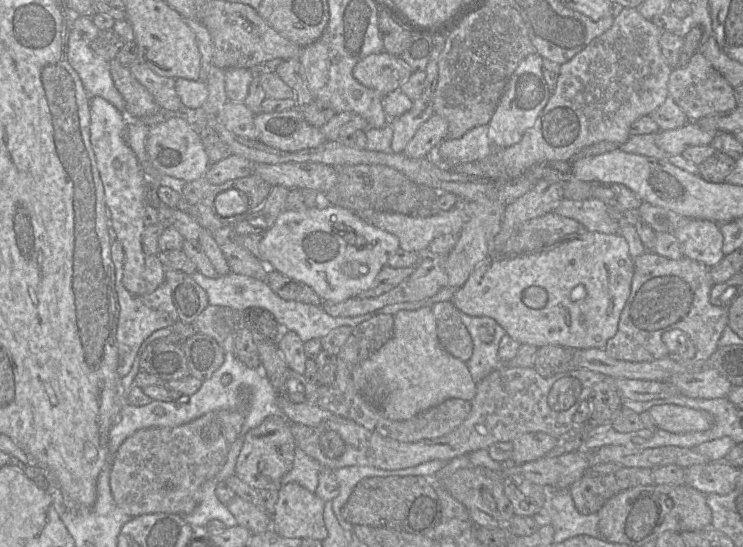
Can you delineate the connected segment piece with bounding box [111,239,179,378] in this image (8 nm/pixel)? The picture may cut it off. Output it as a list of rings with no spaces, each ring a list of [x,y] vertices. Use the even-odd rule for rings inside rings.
[[[114,239],[111,245],[111,258],[115,265],[115,288],[118,299],[117,346],[118,366],[117,373],[123,378],[131,370],[137,352],[144,342],[154,332],[172,327],[178,320],[178,312],[172,299],[171,287],[165,281],[154,292],[147,295],[134,295],[123,285],[124,250],[119,240]]]

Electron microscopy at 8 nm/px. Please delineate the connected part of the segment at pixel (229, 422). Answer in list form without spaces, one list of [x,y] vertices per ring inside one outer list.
[[[216,410],[177,427],[136,431],[124,440],[113,459],[109,484],[116,505],[131,517],[191,513],[200,501],[202,485],[224,466],[243,423],[241,411]]]

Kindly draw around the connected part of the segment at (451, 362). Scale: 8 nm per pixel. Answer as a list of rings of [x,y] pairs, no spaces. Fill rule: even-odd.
[[[431,307],[397,312],[394,315],[391,338],[376,353],[362,362],[361,368],[367,374],[367,381],[380,387],[377,408],[395,421],[410,419],[448,399],[471,402],[476,394],[477,383],[472,379],[466,363],[453,357],[442,347]]]

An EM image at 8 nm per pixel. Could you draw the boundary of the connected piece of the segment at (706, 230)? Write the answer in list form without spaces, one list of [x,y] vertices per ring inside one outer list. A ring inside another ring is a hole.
[[[690,220],[674,233],[681,245],[683,256],[703,263],[708,268],[716,266],[724,257],[723,236],[720,225],[707,220]]]

